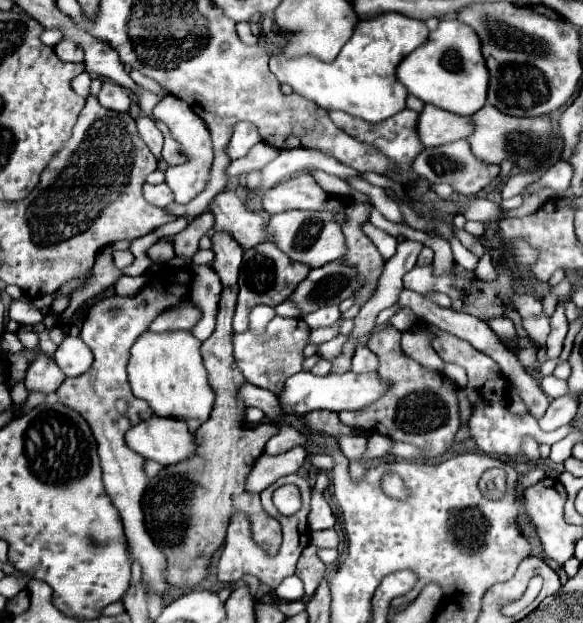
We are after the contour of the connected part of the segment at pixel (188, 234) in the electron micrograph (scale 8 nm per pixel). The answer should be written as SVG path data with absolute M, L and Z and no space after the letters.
M205 211L203 215L195 217L187 229L183 229L181 233L177 233L173 237L173 245L175 245L175 253L179 259L189 259L193 257L193 253L199 249L199 241L201 237L213 227L213 215L209 211Z

